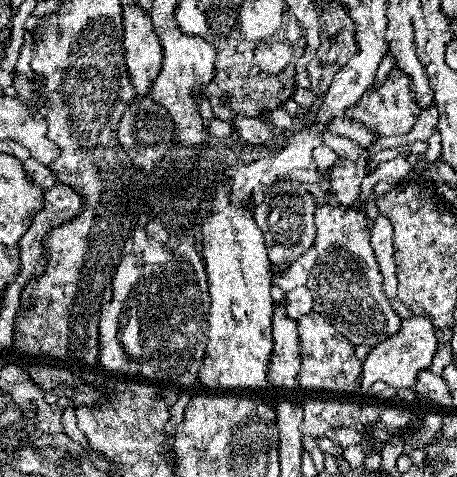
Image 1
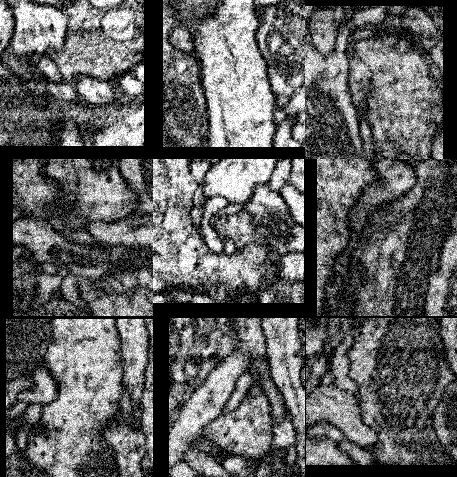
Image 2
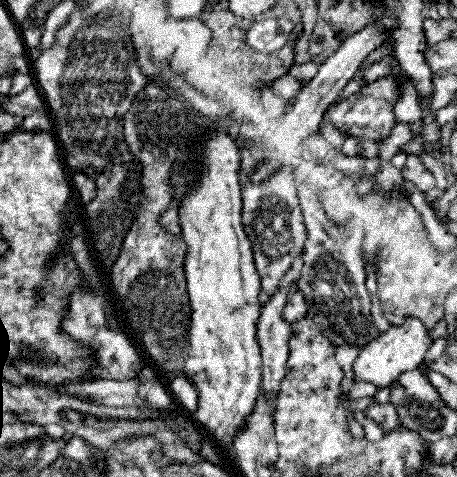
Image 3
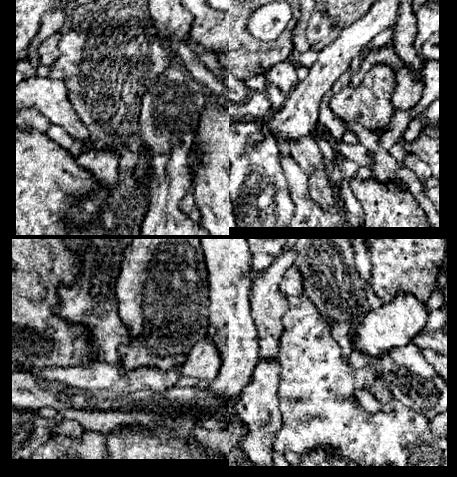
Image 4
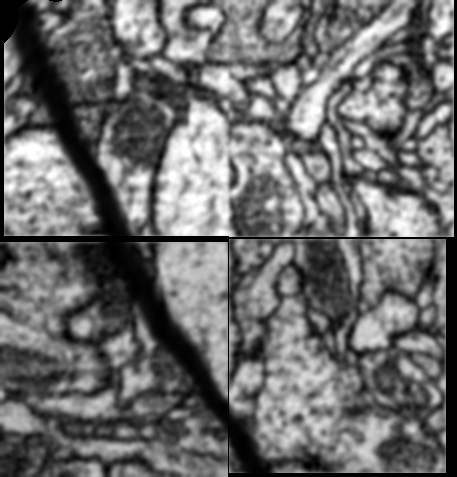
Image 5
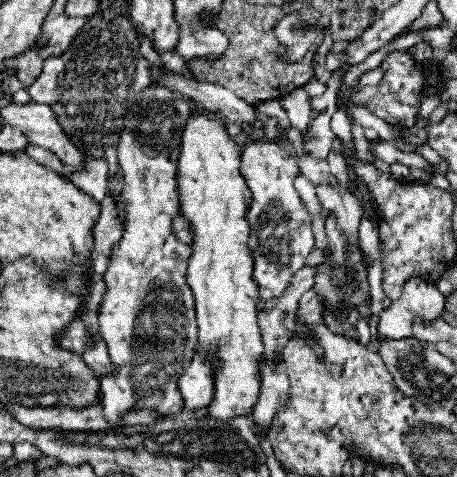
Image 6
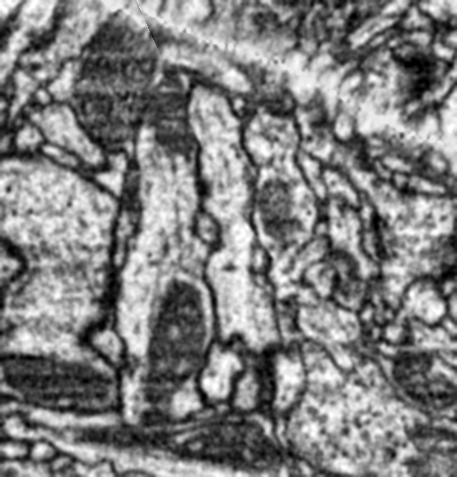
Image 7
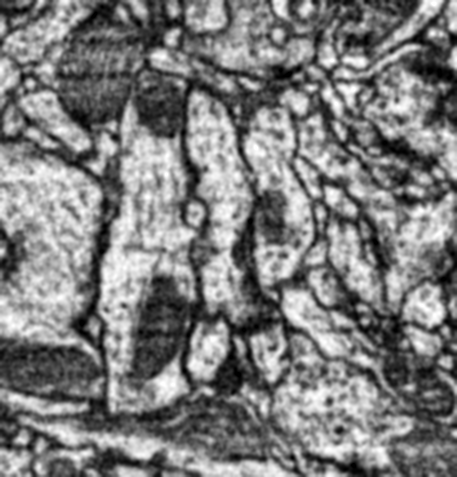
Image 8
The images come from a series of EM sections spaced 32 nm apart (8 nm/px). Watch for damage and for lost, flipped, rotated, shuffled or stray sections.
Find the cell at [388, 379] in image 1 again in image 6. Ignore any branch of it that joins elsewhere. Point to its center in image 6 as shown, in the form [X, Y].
[421, 301]

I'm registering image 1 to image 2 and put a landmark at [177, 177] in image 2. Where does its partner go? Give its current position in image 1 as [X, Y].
[339, 361]

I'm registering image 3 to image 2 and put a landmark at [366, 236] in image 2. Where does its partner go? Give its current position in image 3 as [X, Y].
[74, 235]

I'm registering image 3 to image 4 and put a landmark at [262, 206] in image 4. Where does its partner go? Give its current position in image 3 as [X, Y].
[276, 230]

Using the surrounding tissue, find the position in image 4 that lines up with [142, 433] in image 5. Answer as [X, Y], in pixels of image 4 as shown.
[143, 407]

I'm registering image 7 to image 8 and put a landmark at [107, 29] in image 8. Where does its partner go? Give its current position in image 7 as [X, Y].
[124, 43]

